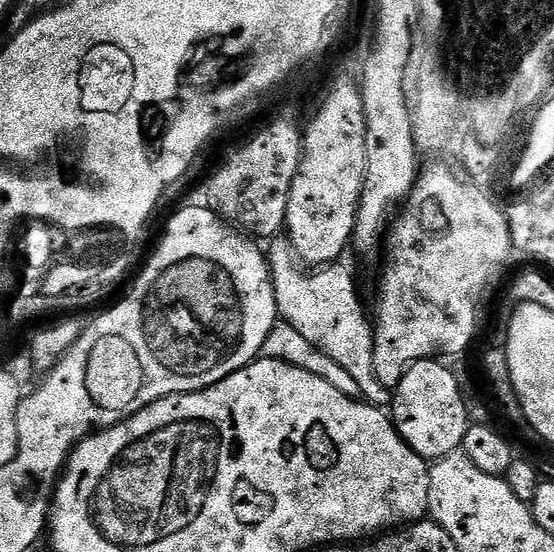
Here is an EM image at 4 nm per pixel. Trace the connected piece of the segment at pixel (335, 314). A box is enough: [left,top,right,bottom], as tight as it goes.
[267,241,390,405]

